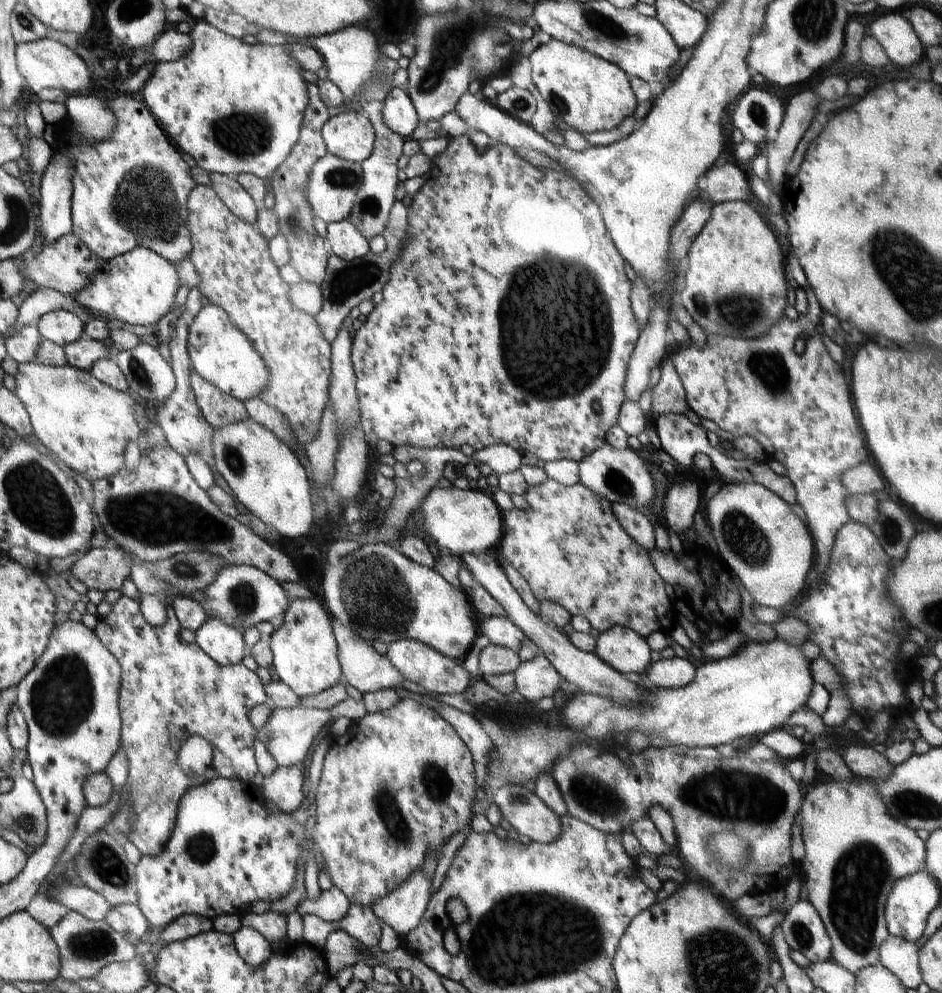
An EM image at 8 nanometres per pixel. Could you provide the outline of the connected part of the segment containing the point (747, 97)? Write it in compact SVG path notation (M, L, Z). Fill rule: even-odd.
M750 88L742 93L728 116L746 141L759 146L766 143L768 130L779 130L785 117L785 105L774 93Z

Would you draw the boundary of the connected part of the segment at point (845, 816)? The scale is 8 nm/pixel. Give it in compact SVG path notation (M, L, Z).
M855 776L852 781L842 781L832 779L830 782L818 782L818 784L811 784L805 789L803 803L800 810L802 816L802 838L805 846L804 860L798 863L802 868L801 888L806 890L806 898L812 903L812 906L818 911L821 921L825 926L826 932L830 937L832 943L832 960L836 961L842 968L848 970L852 974L856 974L860 969L880 965L879 948L889 936L887 924L885 921L885 904L893 889L894 883L907 876L913 875L918 871L924 870L924 861L926 858L925 842L920 839L920 836L913 828L907 827L902 821L890 816L886 805L883 803L882 797L878 790L878 783L864 780L862 777Z

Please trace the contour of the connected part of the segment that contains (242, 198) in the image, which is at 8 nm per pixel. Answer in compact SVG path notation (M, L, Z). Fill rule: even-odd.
M210 173L211 187L226 208L240 220L248 224L256 224L258 206L252 197L244 190L234 175L226 176Z

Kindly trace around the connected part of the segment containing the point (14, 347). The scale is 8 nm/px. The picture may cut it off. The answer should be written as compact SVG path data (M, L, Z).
M26 325L20 332L4 337L4 344L10 358L18 364L24 364L35 362L36 349L40 346L42 339L35 325Z

